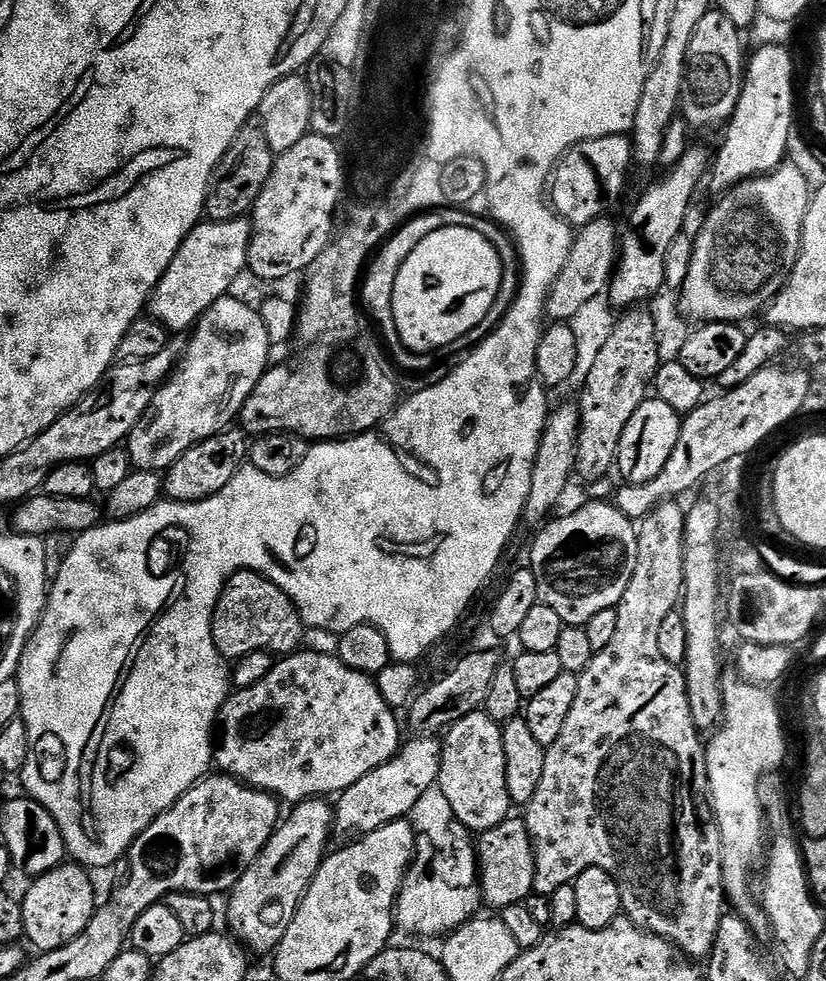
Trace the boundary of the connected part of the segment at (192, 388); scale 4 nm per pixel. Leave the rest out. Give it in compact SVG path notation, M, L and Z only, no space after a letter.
M225 294L204 311L191 333L192 341L188 344L188 353L184 361L171 373L170 379L161 384L155 397L154 406L158 414L152 421L147 421L148 428L138 426L126 441L126 451L137 469L159 473L167 470L173 463L182 459L186 452L196 444L225 431L242 411L251 392L258 386L270 367L268 355L274 351L274 345L267 336L259 311L255 307L243 304L233 294Z

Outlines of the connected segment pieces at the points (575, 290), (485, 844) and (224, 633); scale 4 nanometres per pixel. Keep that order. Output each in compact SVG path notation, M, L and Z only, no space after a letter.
M604 219L583 225L573 239L571 254L548 292L546 312L553 321L570 322L588 300L607 291L618 258L618 232L616 236L615 226Z
M509 818L478 836L478 871L480 891L485 905L495 910L523 905L533 895L536 883L536 856L532 853L532 839L523 819Z
M242 571L228 579L224 586L224 593L220 595L220 602L216 606L216 614L212 617L212 640L216 643L216 649L225 658L243 658L255 652L267 652L269 654L295 654L301 651L306 633L306 625L300 619L300 611L292 599L282 591L272 580L267 580L256 572Z

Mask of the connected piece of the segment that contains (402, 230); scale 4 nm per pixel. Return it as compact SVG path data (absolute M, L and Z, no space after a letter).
M426 212L408 221L405 221L397 230L383 243L383 246L375 253L375 256L369 261L365 274L363 275L359 290L358 300L361 307L374 318L381 334L381 339L385 345L392 362L400 369L420 372L426 369L431 360L429 357L411 352L405 347L398 334L397 323L394 320L393 312L393 292L394 282L397 281L398 270L404 264L406 258L417 248L418 242L425 236L428 236L436 229L444 226L444 220L436 215L436 212Z

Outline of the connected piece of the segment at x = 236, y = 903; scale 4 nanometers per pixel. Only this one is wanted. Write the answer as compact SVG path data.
M313 798L301 801L292 812L272 833L259 858L241 873L228 896L231 933L253 953L279 947L328 850L330 828L334 826L333 807L325 799Z

